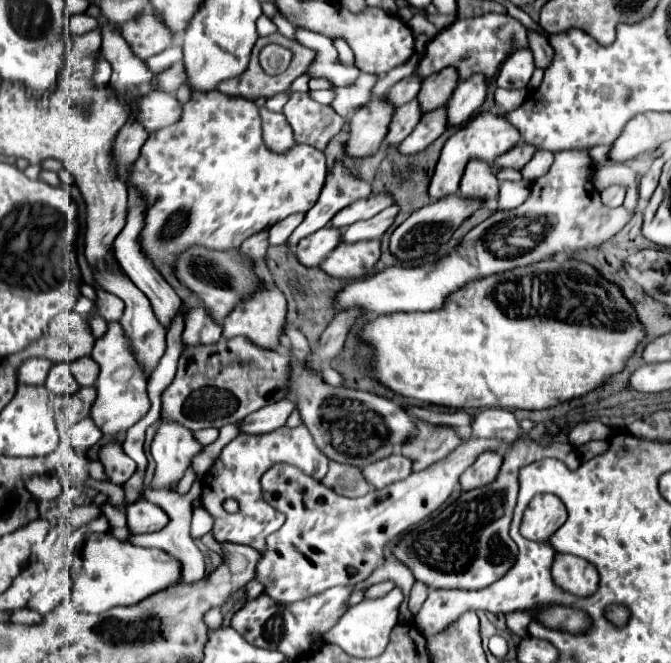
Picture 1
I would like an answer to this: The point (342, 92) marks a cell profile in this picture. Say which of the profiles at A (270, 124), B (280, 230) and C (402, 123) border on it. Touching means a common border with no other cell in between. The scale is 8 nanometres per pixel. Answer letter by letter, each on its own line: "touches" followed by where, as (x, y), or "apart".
A: apart
B: apart
C: apart

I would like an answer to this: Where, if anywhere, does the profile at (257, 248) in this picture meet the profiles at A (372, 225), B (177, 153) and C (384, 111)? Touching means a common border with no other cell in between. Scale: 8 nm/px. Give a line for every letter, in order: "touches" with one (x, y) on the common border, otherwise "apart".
A: apart
B: touches (252, 235)
C: apart

